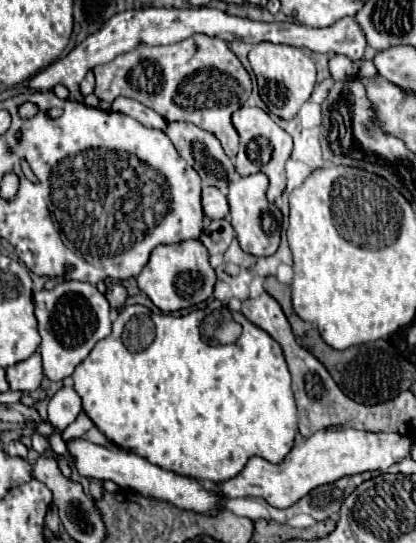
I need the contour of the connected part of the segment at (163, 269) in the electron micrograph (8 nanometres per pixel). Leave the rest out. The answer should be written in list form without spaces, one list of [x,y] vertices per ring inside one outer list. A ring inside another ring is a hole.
[[[181,241],[155,247],[149,263],[137,277],[137,285],[155,307],[159,307],[163,313],[171,313],[207,301],[215,287],[215,271],[209,265],[209,253],[205,247],[201,247],[201,241]]]

